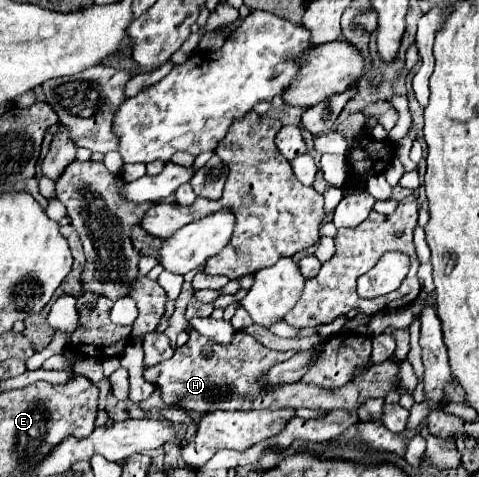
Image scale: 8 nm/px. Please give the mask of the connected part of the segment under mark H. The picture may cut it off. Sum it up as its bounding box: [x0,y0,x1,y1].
[144,329,398,413]

